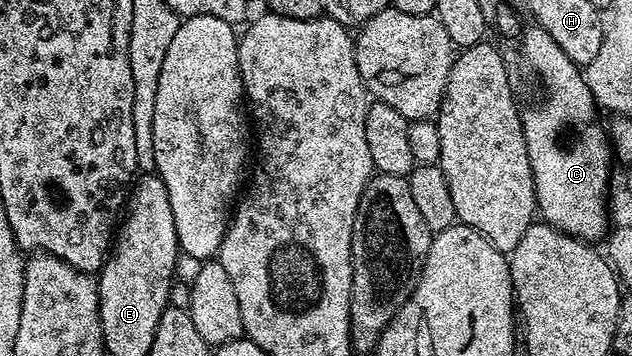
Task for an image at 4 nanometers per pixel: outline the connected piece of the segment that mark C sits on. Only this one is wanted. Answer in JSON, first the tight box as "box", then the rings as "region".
{"box":[519,28,615,243],"region":[[[532,28],[524,30],[519,44],[526,63],[537,72],[545,88],[545,98],[522,112],[521,130],[527,139],[539,217],[569,237],[597,243],[610,228],[605,192],[609,189],[609,168],[615,165],[613,147],[606,126],[597,122],[599,106],[587,87],[584,72],[563,55],[559,43],[547,31]]]}

